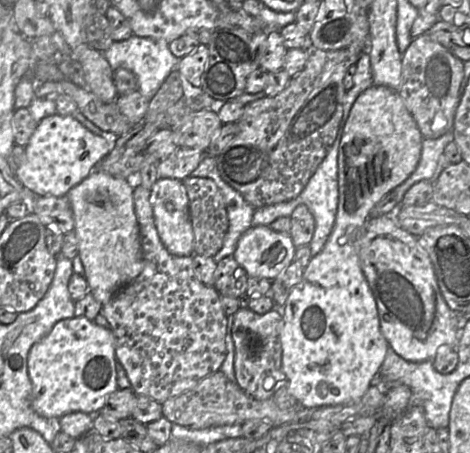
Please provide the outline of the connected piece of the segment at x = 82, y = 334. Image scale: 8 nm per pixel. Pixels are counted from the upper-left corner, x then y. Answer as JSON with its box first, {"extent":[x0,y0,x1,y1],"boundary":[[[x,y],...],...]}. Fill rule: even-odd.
{"extent":[27,317,117,419],"boundary":[[[84,317],[58,321],[52,330],[30,349],[27,360],[28,375],[32,384],[31,406],[41,417],[58,419],[72,412],[89,415],[99,413],[107,398],[117,389],[115,337],[111,330],[98,326]]]}

